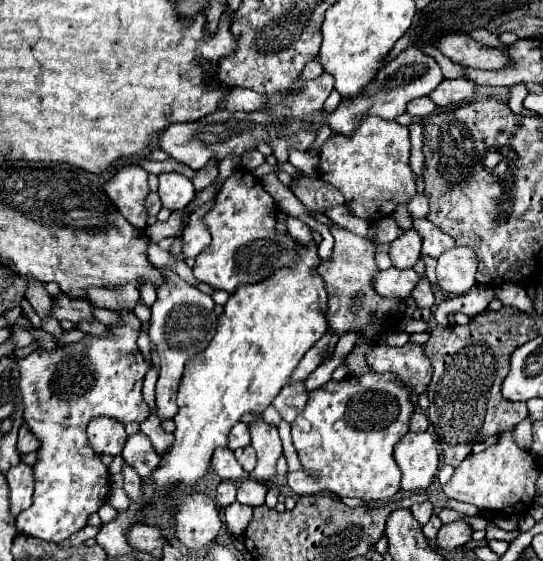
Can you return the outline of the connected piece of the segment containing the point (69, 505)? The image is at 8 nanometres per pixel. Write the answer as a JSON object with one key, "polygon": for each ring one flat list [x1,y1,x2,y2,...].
{"polygon":[[122,311,124,323,110,327,112,337,88,335,80,343,64,345,52,353,36,349,24,359,16,359,20,365,20,389,24,401,24,421,30,431,40,439,38,461,34,463,34,503,16,517,18,533,26,533,44,541,60,543,72,533,86,527,92,513,104,505,110,491,108,467,100,461,100,455,90,447,86,437,88,421,94,417,112,417,120,423,136,421,140,423,148,415,148,405,142,399,142,381,148,371,148,361,138,351,136,339,140,331,140,321,132,311]]}

